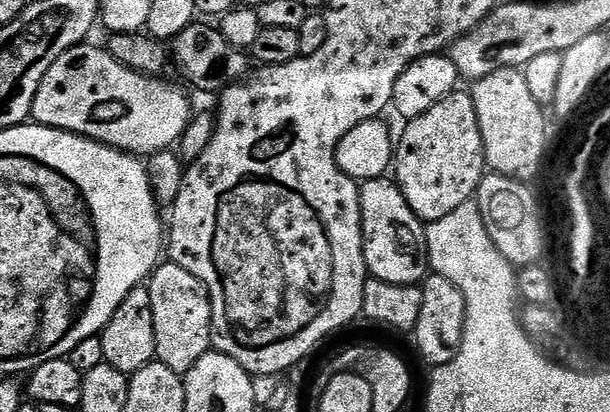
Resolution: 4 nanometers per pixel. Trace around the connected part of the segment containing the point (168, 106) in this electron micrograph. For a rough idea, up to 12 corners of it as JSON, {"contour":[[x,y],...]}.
{"contour":[[71,47],[31,118],[147,157],[194,108],[105,49]]}

